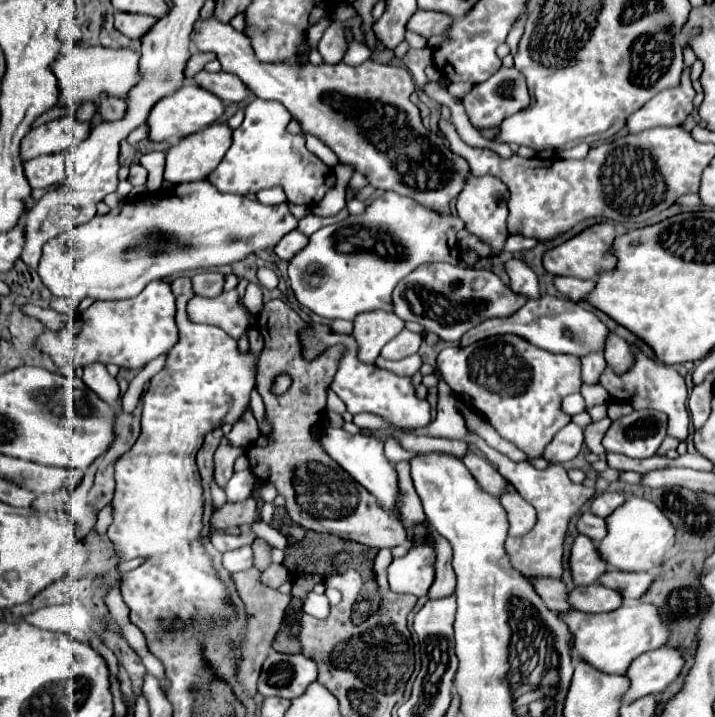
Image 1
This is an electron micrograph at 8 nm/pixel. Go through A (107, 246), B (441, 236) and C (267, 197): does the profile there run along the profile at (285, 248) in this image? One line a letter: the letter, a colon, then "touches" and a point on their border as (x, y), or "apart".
A: touches (283, 237)
B: touches (301, 250)
C: apart

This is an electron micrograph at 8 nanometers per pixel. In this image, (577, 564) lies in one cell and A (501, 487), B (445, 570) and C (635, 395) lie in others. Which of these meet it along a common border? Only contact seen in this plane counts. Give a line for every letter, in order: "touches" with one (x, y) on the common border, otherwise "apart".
A: apart
B: apart
C: apart

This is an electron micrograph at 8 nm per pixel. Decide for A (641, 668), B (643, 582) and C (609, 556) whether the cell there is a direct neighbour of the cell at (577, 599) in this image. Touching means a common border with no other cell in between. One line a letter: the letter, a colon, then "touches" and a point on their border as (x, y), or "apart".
A: apart
B: touches (613, 589)
C: apart

